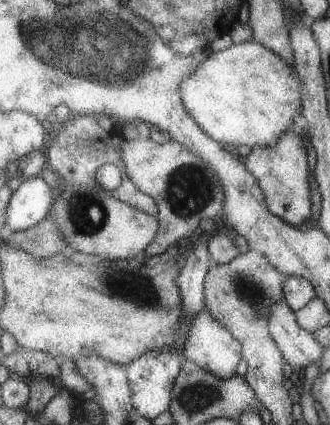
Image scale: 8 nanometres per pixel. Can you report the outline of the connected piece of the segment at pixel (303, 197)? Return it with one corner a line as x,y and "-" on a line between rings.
289,130
270,147
254,146
244,160
247,170
263,189
268,211
292,227
306,227
311,218
311,182
307,146
302,138

